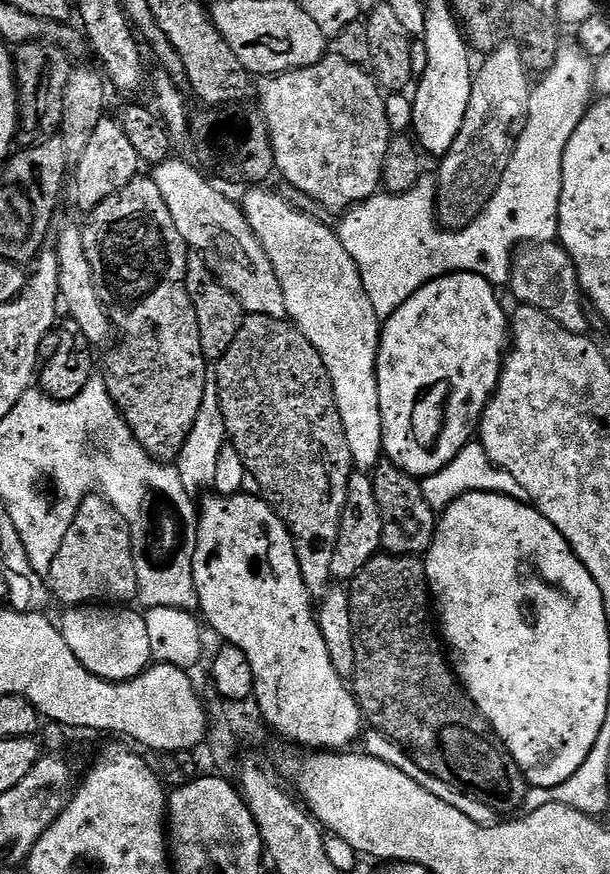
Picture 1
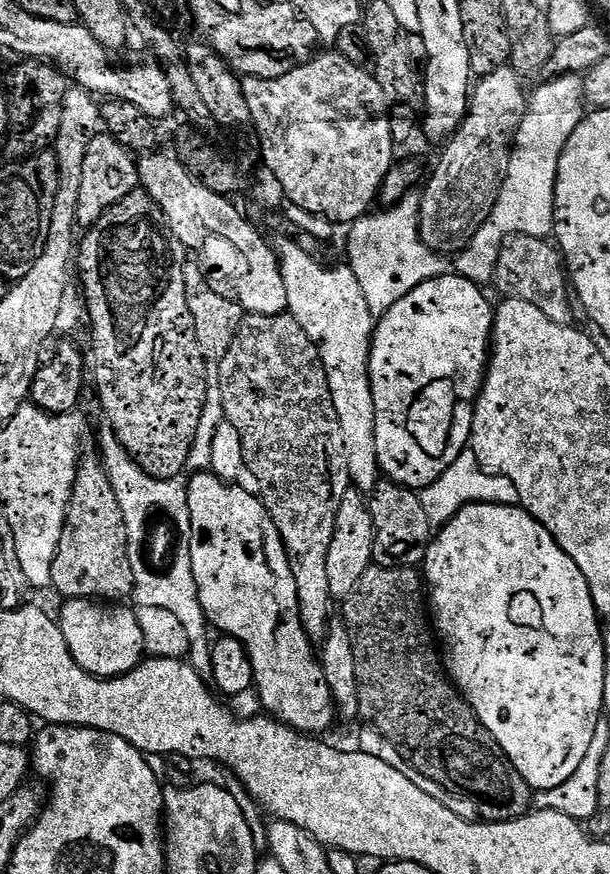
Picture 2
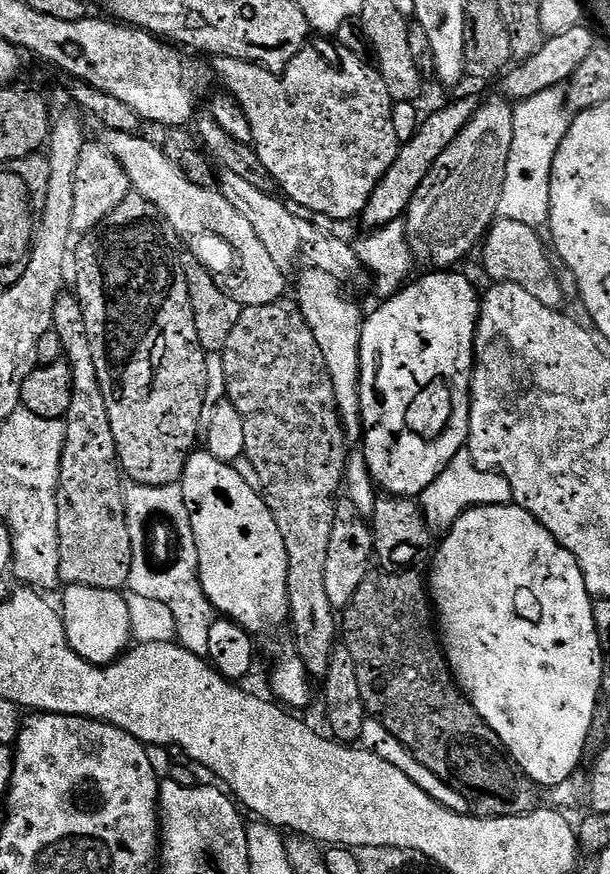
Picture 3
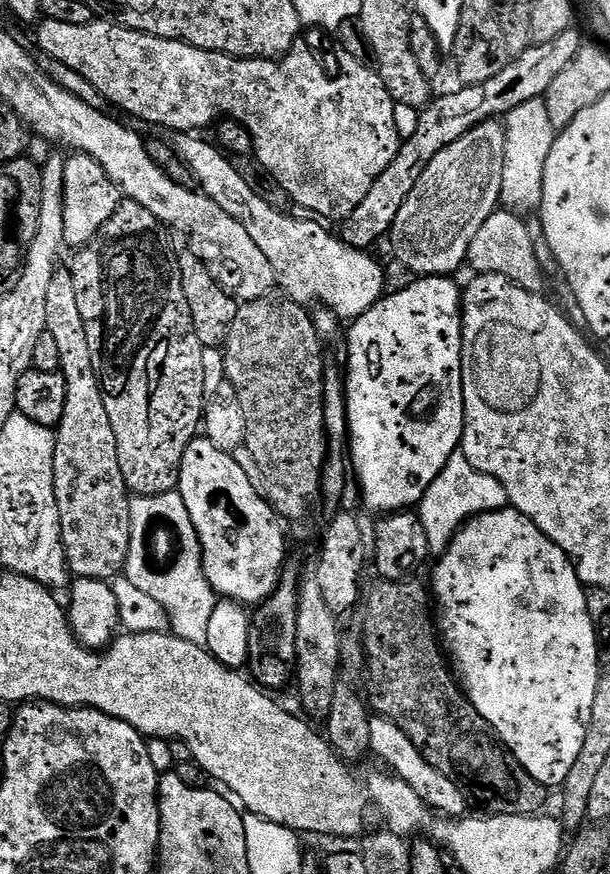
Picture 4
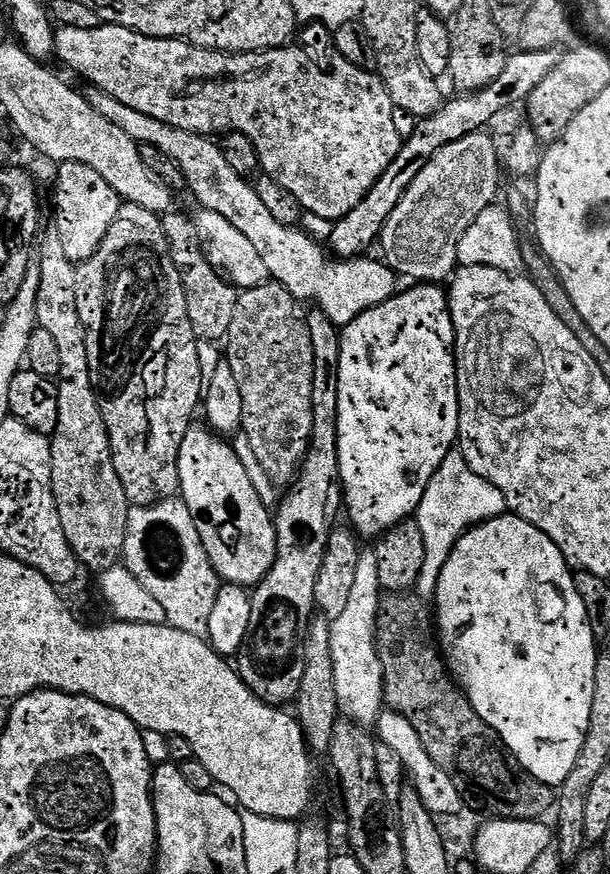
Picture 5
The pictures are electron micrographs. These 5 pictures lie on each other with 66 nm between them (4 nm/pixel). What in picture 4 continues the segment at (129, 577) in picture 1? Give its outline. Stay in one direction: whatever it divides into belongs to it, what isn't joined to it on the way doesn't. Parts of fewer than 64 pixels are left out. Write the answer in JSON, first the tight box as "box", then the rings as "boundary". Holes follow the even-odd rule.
{"box":[46,267,130,581],"boundary":[[[57,267],[54,278],[50,278],[50,294],[46,298],[46,329],[54,334],[54,342],[58,345],[58,355],[62,357],[60,363],[61,374],[66,378],[66,410],[62,414],[62,422],[56,425],[56,445],[54,446],[54,498],[58,506],[58,518],[60,519],[60,537],[64,543],[64,553],[68,559],[68,571],[76,578],[94,578],[95,580],[113,581],[128,568],[128,555],[130,554],[130,491],[123,481],[121,467],[118,466],[118,445],[114,436],[113,427],[110,426],[110,416],[106,414],[106,405],[102,402],[102,390],[100,379],[94,372],[93,355],[90,354],[90,341],[86,338],[86,322],[82,322],[82,313],[78,311],[78,294],[74,294],[74,278],[67,267]]]}

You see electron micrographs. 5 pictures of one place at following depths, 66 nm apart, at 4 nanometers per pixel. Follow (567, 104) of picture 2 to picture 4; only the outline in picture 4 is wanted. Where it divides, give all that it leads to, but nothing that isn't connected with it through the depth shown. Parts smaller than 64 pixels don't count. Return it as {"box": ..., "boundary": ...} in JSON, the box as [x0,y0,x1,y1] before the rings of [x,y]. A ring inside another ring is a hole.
{"box":[503,99,558,210],"boundary":[[[543,99],[522,102],[522,106],[510,110],[503,126],[506,134],[503,203],[512,210],[539,209],[542,202],[546,158],[550,158],[550,150],[556,141],[558,129],[551,124],[551,116]]]}

